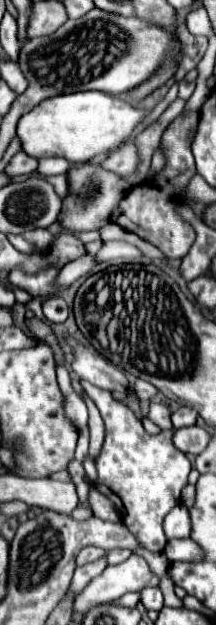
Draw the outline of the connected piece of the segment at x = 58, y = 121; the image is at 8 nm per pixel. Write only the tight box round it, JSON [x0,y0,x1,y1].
[16,91,146,163]

